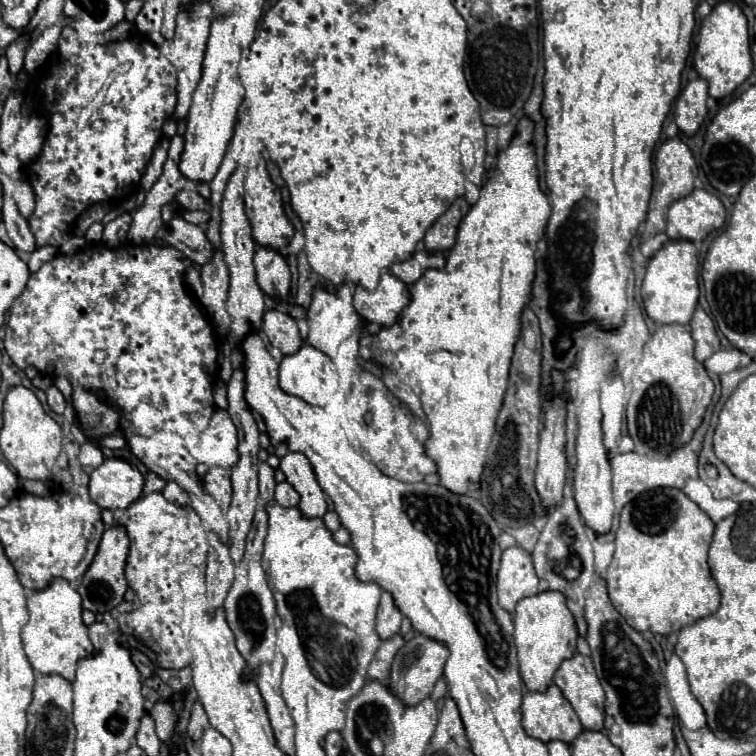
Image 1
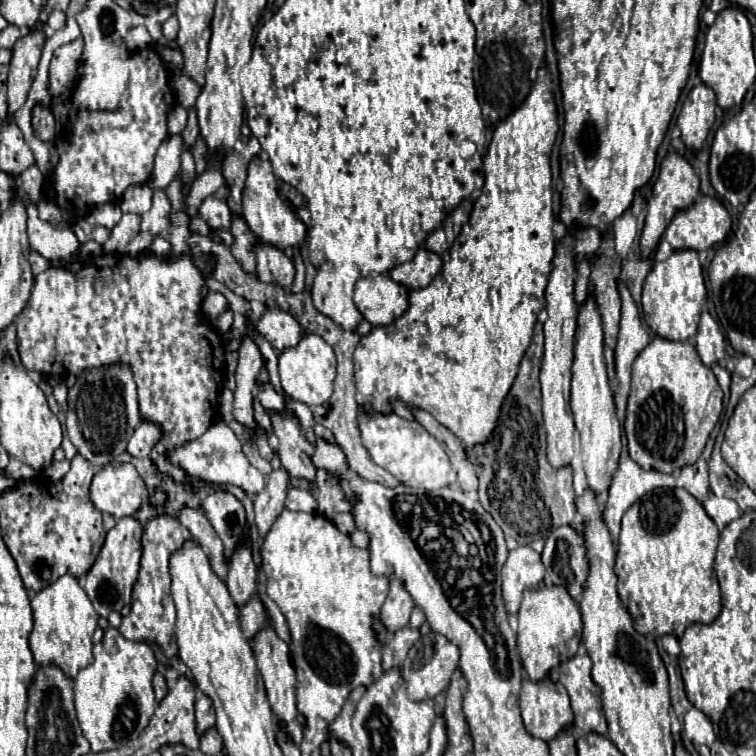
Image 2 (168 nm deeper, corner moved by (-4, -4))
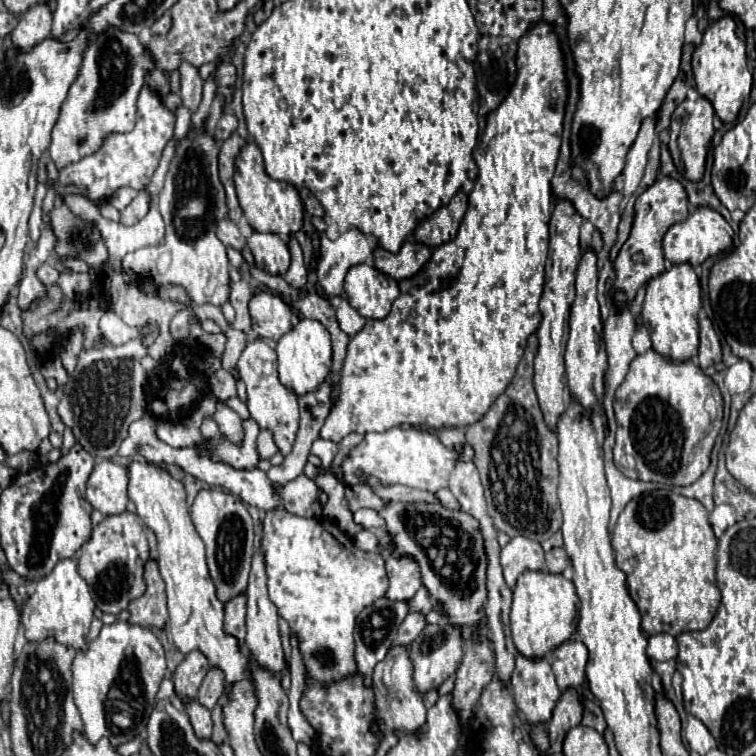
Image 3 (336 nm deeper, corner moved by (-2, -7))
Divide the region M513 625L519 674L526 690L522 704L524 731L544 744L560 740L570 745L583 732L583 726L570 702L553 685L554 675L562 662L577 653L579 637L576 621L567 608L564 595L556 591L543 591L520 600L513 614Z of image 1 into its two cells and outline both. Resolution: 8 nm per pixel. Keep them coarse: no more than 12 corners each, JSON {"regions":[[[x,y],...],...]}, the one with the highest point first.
{"regions":[[[564,595],[516,604],[514,642],[526,692],[546,692],[577,653]],[[556,685],[525,693],[522,726],[544,744],[583,732]]]}

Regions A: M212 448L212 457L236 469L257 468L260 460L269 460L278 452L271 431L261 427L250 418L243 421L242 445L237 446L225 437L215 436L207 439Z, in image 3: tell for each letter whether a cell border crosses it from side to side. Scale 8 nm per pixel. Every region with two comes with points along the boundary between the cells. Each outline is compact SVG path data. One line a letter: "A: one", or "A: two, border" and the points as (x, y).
A: two, border (261, 429), (255, 440), (255, 448), (260, 459)

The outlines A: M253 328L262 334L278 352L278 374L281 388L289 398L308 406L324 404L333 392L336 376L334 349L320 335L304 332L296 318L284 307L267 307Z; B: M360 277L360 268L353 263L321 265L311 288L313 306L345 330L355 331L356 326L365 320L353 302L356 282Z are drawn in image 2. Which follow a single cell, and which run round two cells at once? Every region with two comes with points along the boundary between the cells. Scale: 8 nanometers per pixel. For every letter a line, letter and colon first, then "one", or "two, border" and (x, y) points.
A: two, border (304, 332), (293, 345), (285, 347), (278, 352)
B: one

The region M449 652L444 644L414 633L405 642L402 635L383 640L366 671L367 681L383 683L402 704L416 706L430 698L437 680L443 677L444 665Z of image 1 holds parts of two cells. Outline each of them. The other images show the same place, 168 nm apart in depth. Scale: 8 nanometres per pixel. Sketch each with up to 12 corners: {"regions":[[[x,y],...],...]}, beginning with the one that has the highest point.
{"regions":[[[414,633],[383,685],[416,706],[443,677],[448,649]],[[402,635],[381,641],[366,680],[384,683],[394,655],[404,644]]]}

